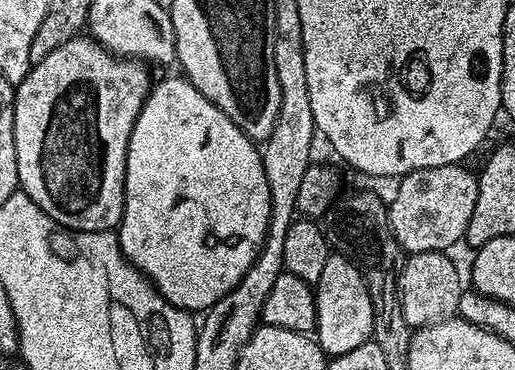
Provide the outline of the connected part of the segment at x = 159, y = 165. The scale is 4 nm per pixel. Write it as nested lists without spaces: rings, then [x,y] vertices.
[[[176,74],[168,80],[163,80],[154,85],[147,93],[147,101],[141,106],[141,114],[137,114],[137,122],[129,134],[129,146],[127,147],[127,161],[125,162],[125,194],[123,195],[123,217],[117,229],[119,245],[129,263],[138,268],[161,295],[169,303],[178,308],[183,308],[192,314],[202,314],[216,304],[241,278],[245,278],[245,270],[253,266],[253,262],[263,249],[263,237],[267,235],[269,218],[271,217],[271,195],[269,194],[269,182],[265,178],[265,166],[263,165],[262,151],[257,147],[256,141],[249,139],[244,132],[201,90],[197,90],[182,75]]]

